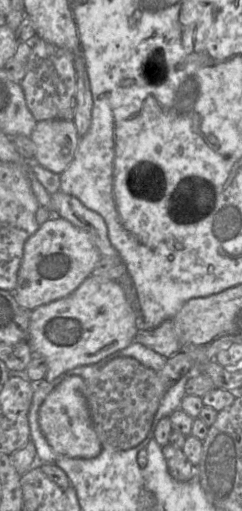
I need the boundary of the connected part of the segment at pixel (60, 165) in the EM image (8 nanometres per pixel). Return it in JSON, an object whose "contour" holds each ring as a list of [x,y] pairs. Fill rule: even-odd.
{"contour":[[[73,120],[37,121],[29,136],[35,145],[34,162],[60,175],[74,159],[80,137]]]}

